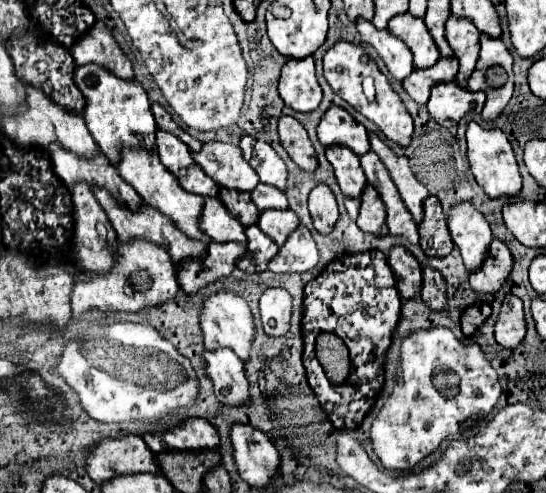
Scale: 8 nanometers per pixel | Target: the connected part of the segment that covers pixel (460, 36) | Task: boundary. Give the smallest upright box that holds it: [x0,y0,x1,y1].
[445,16,481,88]

